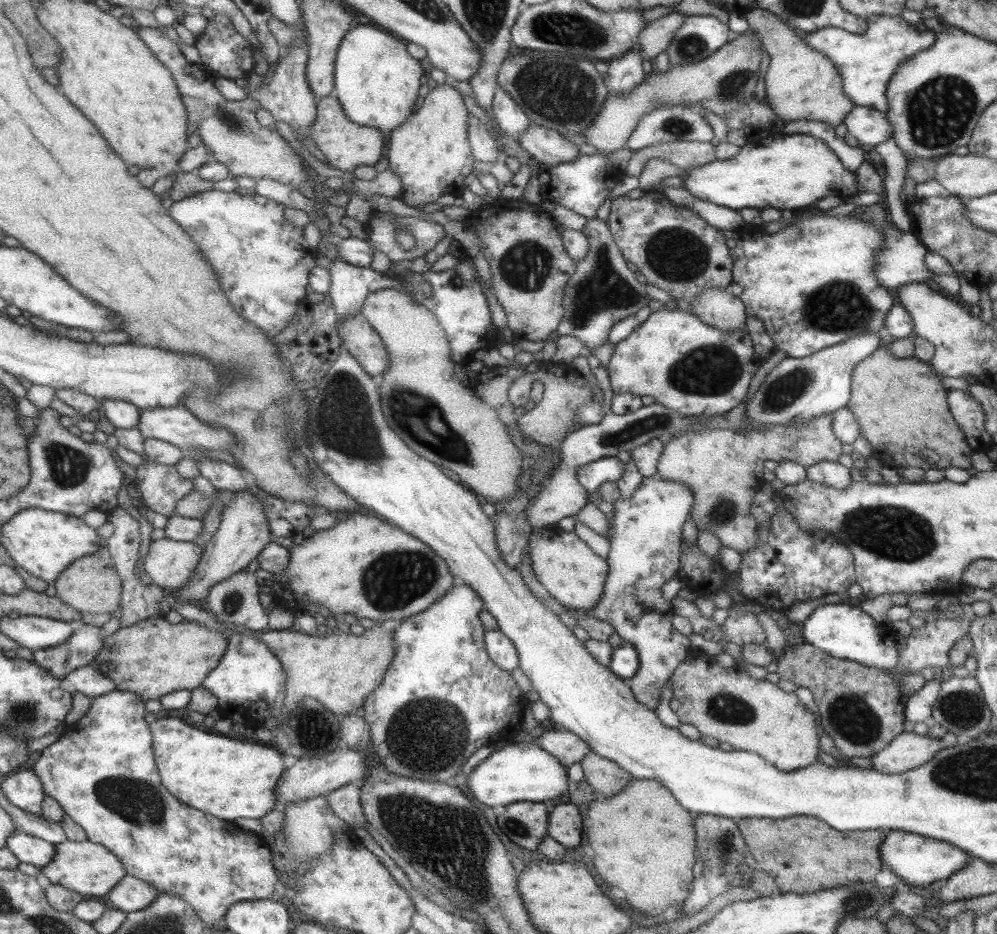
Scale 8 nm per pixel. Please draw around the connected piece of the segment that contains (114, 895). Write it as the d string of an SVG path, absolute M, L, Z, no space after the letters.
M128 874L107 895L113 907L130 913L149 907L160 894L153 884Z

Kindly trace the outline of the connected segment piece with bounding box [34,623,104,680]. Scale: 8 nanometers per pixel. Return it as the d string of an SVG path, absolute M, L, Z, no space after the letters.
M77 624L71 638L56 647L37 649L34 662L63 680L81 667L93 665L104 647L104 638L99 635L97 624Z

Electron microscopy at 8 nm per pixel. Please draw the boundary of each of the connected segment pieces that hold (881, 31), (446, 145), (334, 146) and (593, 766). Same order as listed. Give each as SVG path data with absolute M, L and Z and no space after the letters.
M871 15L866 23L865 32L861 34L851 34L833 27L800 34L809 48L830 60L840 76L842 92L855 106L872 107L885 113L888 109L884 95L886 82L903 59L930 47L935 33L925 26L907 23L900 15Z
M450 81L439 83L428 90L423 102L418 102L414 113L397 128L389 131L389 142L387 142L388 169L393 175L399 177L401 190L395 196L409 207L419 207L435 203L441 195L460 196L465 188L463 179L472 173L471 164L474 156L470 151L467 138L468 112L461 99L462 93L454 89Z
M333 93L316 102L316 117L308 130L308 138L313 140L329 162L329 166L345 172L352 172L354 168L361 165L374 166L381 158L383 144L385 144L381 130L351 122L344 115L338 98Z
M593 751L580 760L585 781L595 794L605 797L615 795L627 787L632 776L613 761L597 756Z

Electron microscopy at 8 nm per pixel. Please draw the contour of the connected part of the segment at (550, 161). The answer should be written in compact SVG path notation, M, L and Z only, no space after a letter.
M530 124L518 137L519 146L544 166L569 162L577 158L577 147L552 128Z

